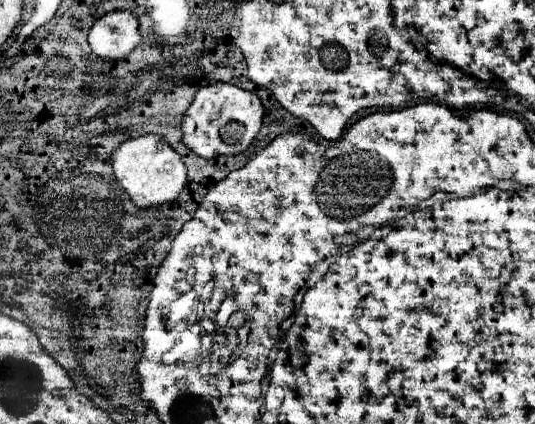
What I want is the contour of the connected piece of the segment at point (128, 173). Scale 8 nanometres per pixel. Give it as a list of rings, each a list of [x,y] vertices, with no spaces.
[[[145,134],[119,144],[111,154],[111,164],[119,184],[139,208],[173,202],[187,182],[187,168],[181,156],[159,134]]]

